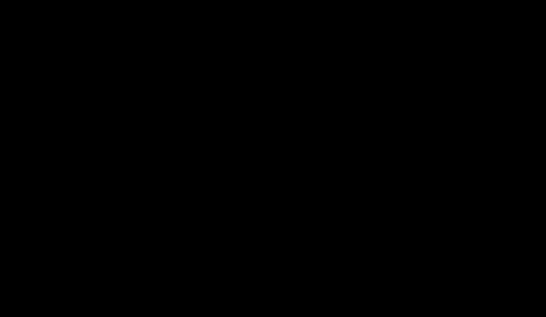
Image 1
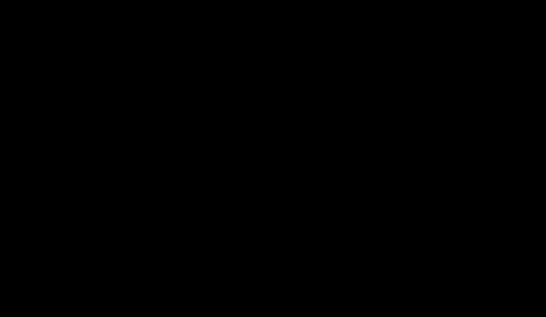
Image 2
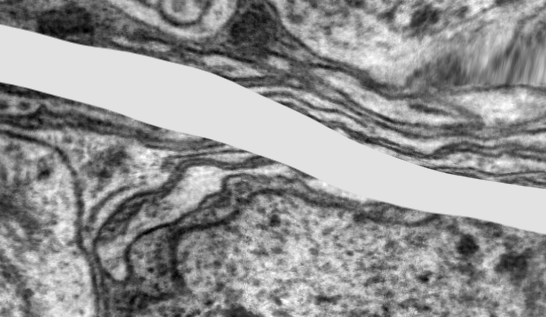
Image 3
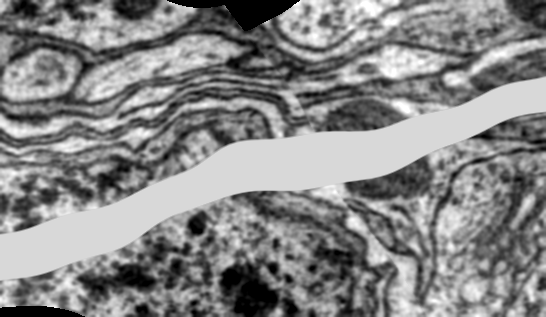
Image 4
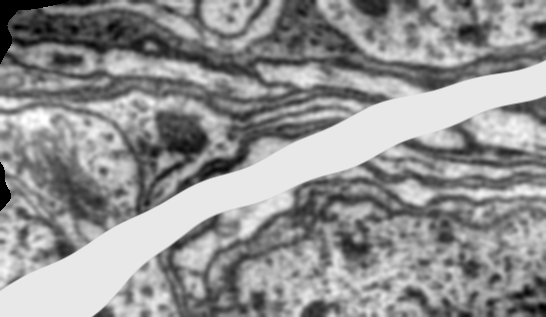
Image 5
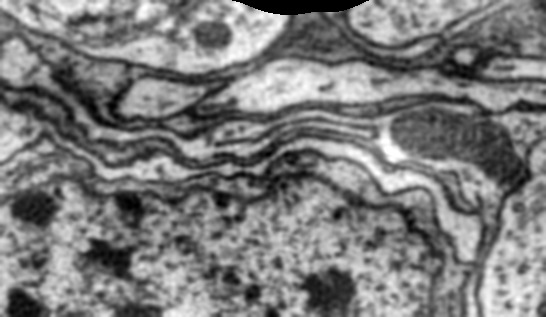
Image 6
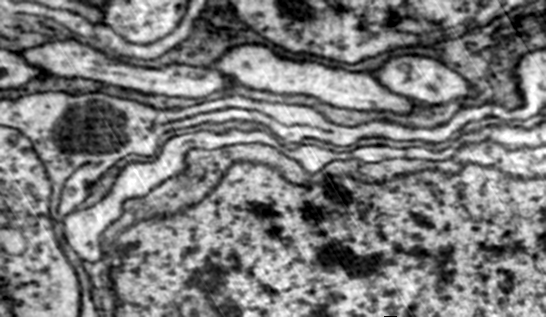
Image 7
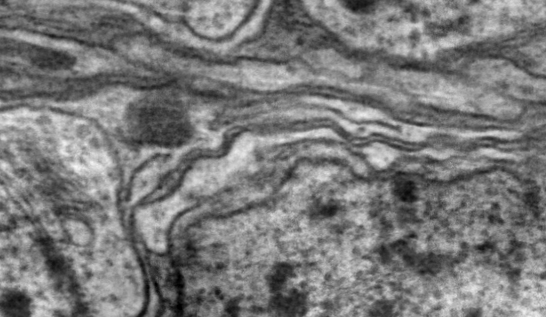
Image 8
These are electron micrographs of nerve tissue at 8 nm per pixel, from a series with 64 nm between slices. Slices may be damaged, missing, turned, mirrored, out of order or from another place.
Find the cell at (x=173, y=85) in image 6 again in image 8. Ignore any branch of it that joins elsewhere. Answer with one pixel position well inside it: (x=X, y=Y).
(x=510, y=80)

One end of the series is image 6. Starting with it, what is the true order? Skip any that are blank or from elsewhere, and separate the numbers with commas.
6, 4, 7, 8, 5, 3

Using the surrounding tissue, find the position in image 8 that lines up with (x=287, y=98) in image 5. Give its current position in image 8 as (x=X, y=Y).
(x=272, y=98)

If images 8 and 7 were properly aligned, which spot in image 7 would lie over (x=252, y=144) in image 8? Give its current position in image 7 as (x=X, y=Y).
(x=183, y=151)

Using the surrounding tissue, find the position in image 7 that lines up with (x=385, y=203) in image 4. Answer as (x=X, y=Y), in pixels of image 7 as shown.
(x=94, y=159)

